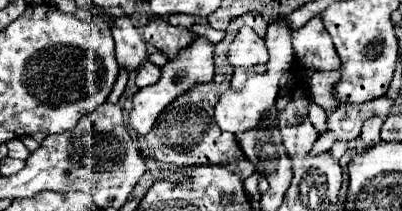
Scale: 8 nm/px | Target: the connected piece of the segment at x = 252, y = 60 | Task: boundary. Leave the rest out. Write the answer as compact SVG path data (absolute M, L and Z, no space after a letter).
M243 26L229 46L227 60L231 66L255 66L269 60L263 38L259 38L249 26Z

